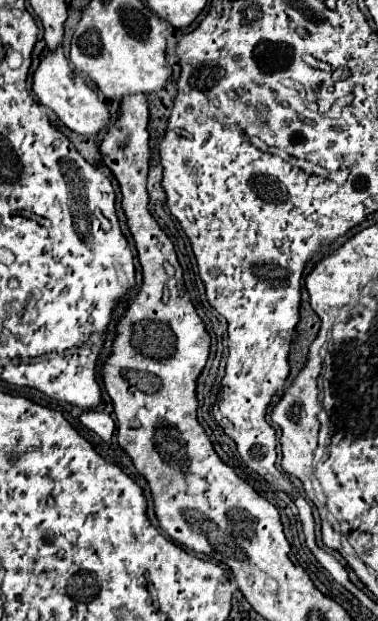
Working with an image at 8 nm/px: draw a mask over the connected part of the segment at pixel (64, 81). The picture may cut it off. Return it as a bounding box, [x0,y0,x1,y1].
[32,47,110,135]

